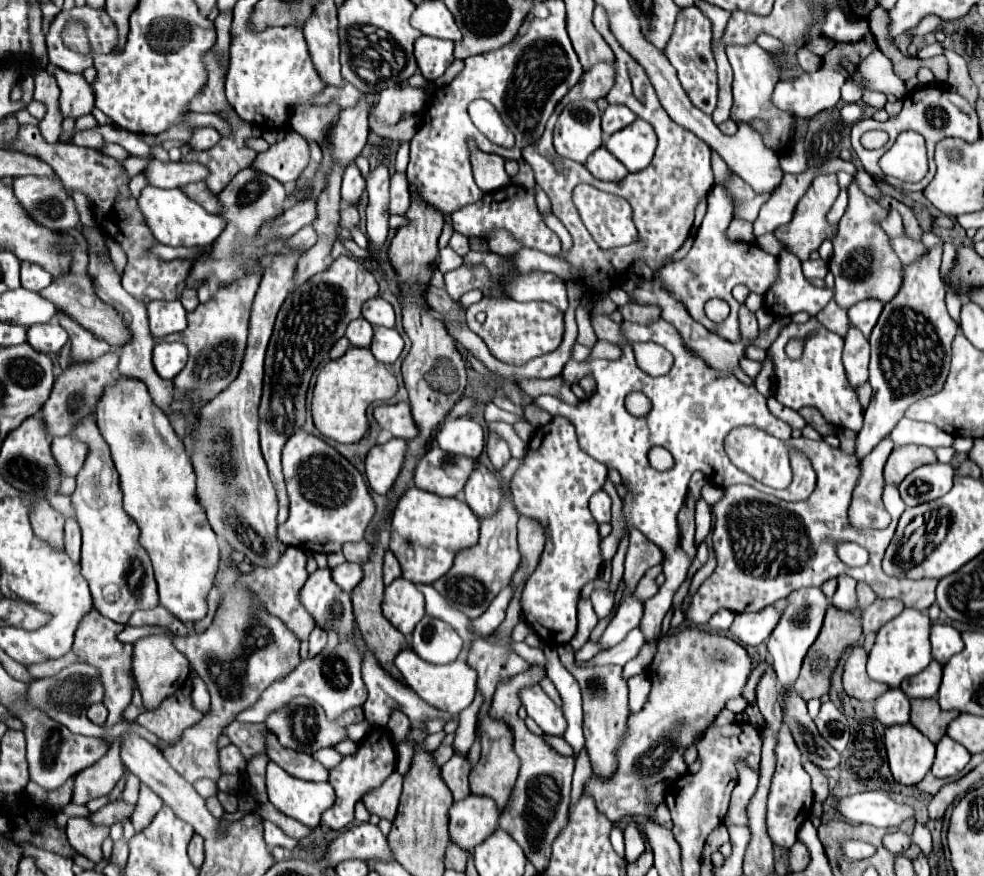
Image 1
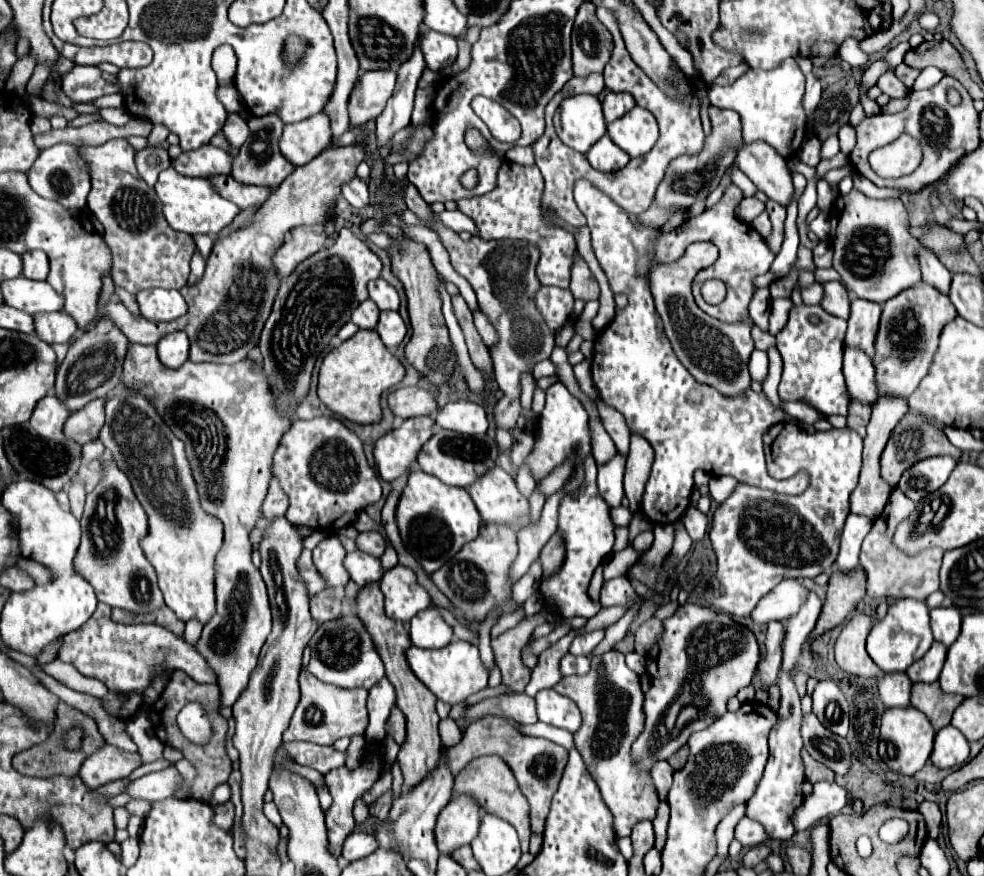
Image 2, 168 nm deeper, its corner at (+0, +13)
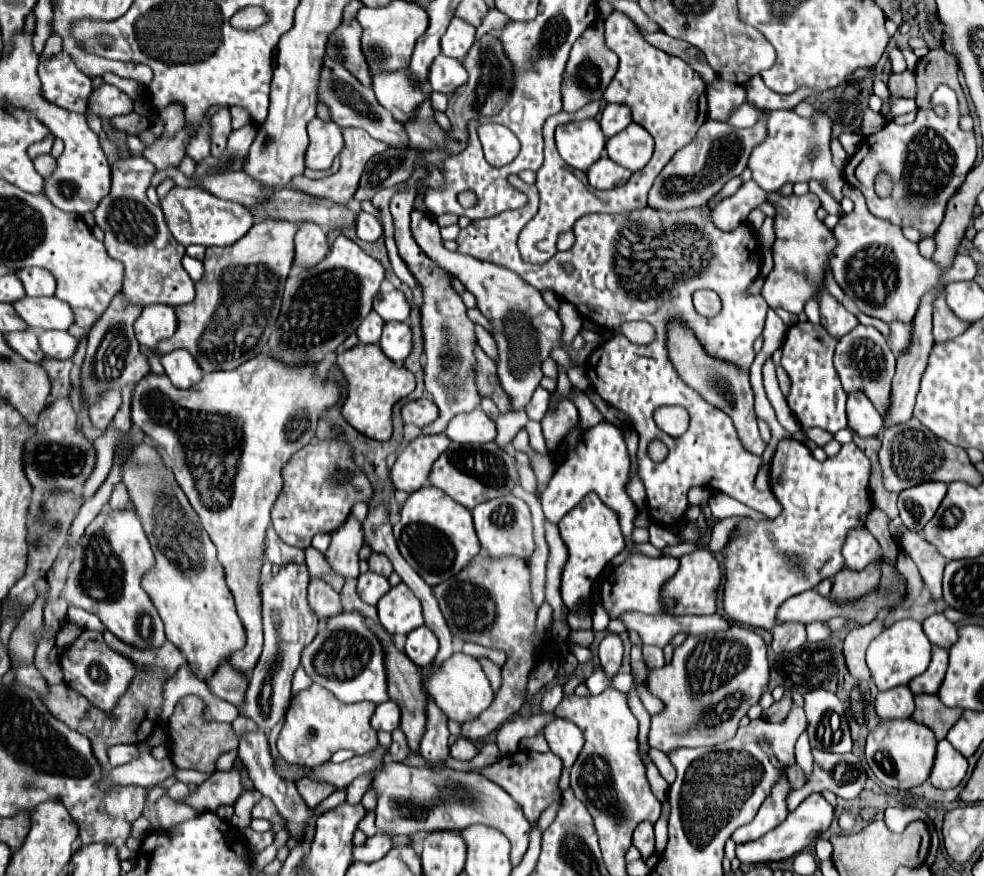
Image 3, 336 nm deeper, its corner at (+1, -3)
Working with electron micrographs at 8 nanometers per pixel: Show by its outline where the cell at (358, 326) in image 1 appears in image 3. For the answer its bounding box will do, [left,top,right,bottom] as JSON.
[356,310,384,344]

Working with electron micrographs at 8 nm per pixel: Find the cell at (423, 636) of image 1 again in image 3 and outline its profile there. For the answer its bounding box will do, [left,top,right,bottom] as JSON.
[406,626,440,668]

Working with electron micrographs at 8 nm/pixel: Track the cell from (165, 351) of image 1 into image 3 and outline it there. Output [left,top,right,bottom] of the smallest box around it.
[160,348,204,388]

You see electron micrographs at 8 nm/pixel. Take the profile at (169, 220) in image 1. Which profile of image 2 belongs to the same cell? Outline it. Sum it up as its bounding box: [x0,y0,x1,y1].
[155,168,241,236]

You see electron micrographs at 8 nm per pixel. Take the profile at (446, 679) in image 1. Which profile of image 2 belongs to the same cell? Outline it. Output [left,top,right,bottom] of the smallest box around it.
[407,640,489,704]

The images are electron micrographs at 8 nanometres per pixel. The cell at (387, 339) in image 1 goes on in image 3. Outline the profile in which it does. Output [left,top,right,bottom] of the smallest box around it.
[380,322,412,362]

